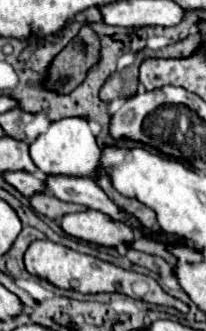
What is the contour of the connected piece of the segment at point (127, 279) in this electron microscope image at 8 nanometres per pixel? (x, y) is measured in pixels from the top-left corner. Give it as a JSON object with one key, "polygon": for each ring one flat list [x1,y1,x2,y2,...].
{"polygon":[[42,239,36,241,28,247,26,255,24,255,24,263,26,263,26,271,30,275,36,275,60,289,74,289,80,293,110,293,110,291,118,291,124,293,132,299,140,299,140,301,148,301,148,303,156,303,156,305,168,305,174,307,182,313,188,313,188,305,182,303,180,299,168,295,152,277,148,275,140,275,134,271,126,271,120,269,116,265,106,261,100,261,96,257,72,251,64,245,52,243,50,239]]}

